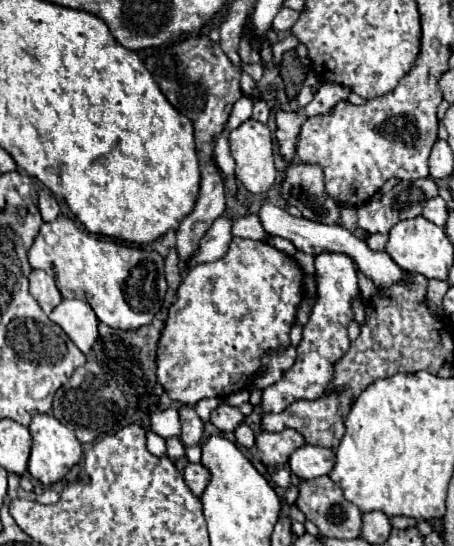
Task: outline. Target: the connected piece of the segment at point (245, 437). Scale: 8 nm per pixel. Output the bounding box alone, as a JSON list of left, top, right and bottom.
[234,424,254,448]

